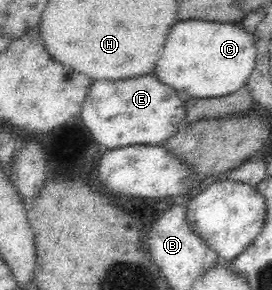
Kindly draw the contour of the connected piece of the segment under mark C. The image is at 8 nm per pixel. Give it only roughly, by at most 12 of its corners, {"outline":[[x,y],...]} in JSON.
{"outline":[[240,22],[171,26],[155,76],[181,100],[222,97],[256,65]]}

